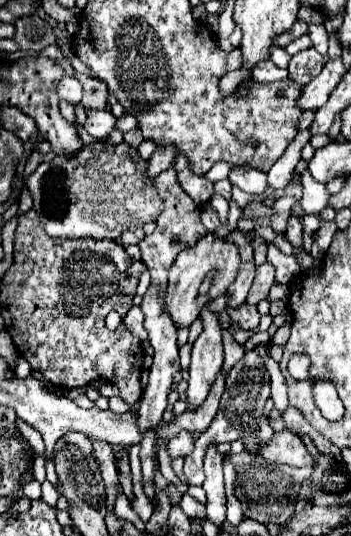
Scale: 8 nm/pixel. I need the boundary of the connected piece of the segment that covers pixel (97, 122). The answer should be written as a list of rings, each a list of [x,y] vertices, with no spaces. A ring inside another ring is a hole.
[[[87,109],[87,121],[85,121],[85,131],[89,133],[89,135],[93,135],[95,139],[103,139],[103,137],[107,137],[111,131],[113,131],[113,127],[115,127],[115,117],[113,117],[113,113],[111,111],[97,111],[97,109]]]

